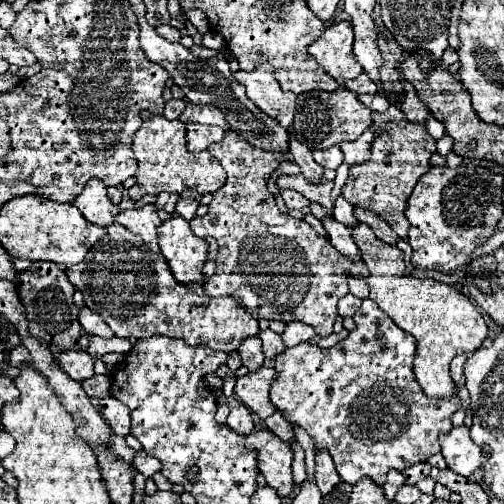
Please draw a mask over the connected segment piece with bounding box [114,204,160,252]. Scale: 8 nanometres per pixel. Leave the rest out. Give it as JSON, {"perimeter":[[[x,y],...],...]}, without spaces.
{"perimeter":[[[148,204],[144,208],[132,208],[132,210],[124,210],[114,218],[118,224],[122,224],[124,228],[128,228],[130,232],[142,236],[142,240],[146,242],[146,246],[152,252],[160,252],[158,246],[158,238],[156,238],[156,228],[160,224],[160,218],[156,214],[156,206]]]}

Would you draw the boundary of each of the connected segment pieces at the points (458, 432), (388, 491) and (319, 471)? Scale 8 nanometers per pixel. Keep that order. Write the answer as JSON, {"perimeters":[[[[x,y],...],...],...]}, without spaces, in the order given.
{"perimeters":[[[[466,426],[452,428],[448,434],[442,434],[440,446],[448,468],[462,476],[470,476],[478,470],[488,456],[486,450],[470,438],[470,428]]],[[[390,470],[390,472],[388,472],[388,480],[386,480],[386,484],[382,486],[386,500],[392,502],[394,496],[396,496],[396,492],[398,492],[402,486],[404,486],[404,476],[402,476],[402,472]]],[[[320,450],[316,454],[314,480],[316,480],[316,486],[320,488],[322,494],[328,494],[340,482],[340,476],[338,476],[338,472],[334,468],[334,462],[332,462],[332,458],[330,458],[330,454],[326,450]]]]}

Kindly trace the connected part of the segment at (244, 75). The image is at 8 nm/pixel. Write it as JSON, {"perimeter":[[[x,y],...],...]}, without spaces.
{"perimeter":[[[264,64],[264,66],[260,66],[260,68],[252,70],[252,72],[242,72],[242,70],[240,70],[240,72],[236,72],[236,80],[246,86],[248,98],[250,98],[262,112],[266,112],[270,118],[278,120],[280,126],[290,128],[290,124],[292,124],[292,120],[294,120],[294,110],[296,110],[296,94],[294,94],[294,92],[284,92],[284,90],[280,88],[280,82],[276,80],[274,68],[270,68],[270,64]]]}

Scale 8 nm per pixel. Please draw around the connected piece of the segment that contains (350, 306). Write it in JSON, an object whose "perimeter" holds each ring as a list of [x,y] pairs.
{"perimeter":[[[346,294],[342,300],[340,300],[340,304],[338,304],[338,314],[342,316],[342,318],[346,318],[346,316],[354,316],[354,312],[358,310],[358,306],[360,306],[360,298],[356,298],[356,296],[352,296],[352,294]]]}

